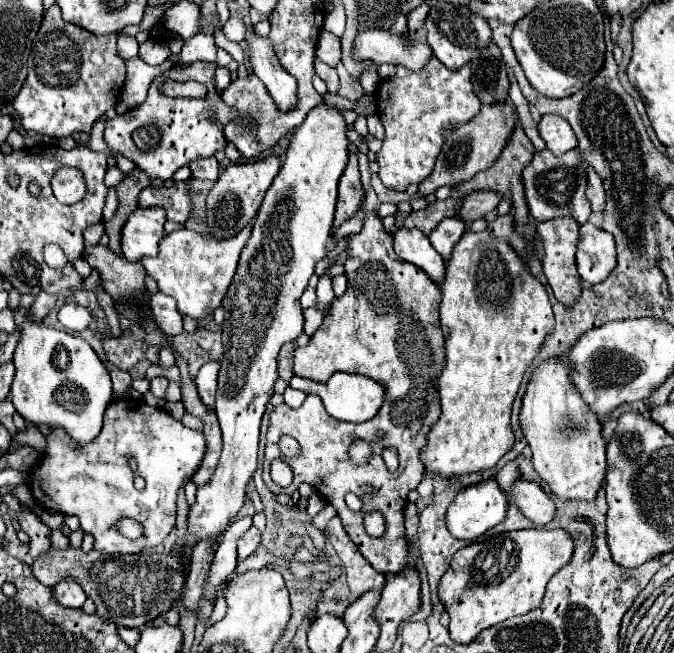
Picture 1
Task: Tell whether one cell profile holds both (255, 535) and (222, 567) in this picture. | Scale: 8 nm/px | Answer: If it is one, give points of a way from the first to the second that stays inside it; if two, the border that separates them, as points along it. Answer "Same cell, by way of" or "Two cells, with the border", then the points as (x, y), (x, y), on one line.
Two cells, with the border (238, 559), (238, 541), (241, 539), (241, 536), (243, 536), (243, 534), (247, 532), (249, 528), (251, 528), (251, 526), (253, 526)

